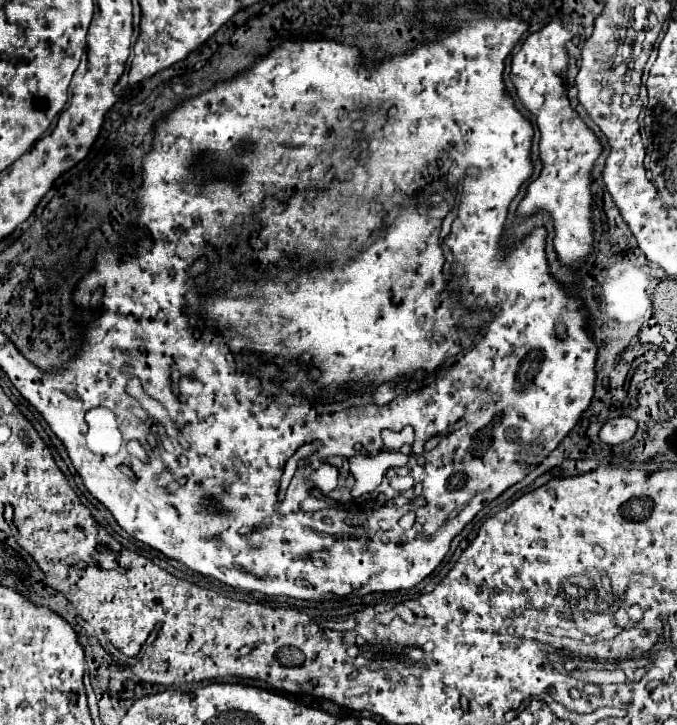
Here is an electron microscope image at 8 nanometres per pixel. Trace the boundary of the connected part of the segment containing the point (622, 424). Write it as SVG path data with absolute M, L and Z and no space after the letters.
M616 417L610 419L602 429L600 429L600 439L608 445L620 445L632 439L636 433L636 421L630 417Z

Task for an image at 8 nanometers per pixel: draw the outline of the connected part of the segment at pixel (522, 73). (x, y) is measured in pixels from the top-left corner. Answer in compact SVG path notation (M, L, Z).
M558 19L544 25L538 33L528 35L528 43L522 45L518 57L512 59L510 79L516 87L516 93L526 109L538 117L538 127L542 133L540 157L544 171L536 181L530 183L530 193L522 199L518 215L526 217L536 209L544 209L554 219L554 247L562 263L574 265L584 261L592 251L592 195L590 195L590 173L602 153L602 145L596 135L586 127L578 113L570 107L566 97L564 77L568 71L568 53L566 43L574 35L562 27Z

